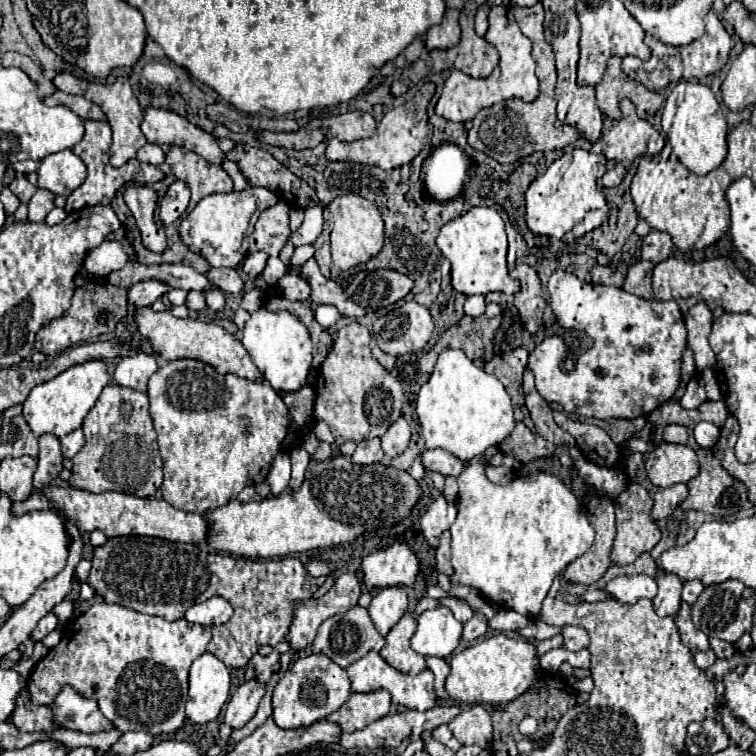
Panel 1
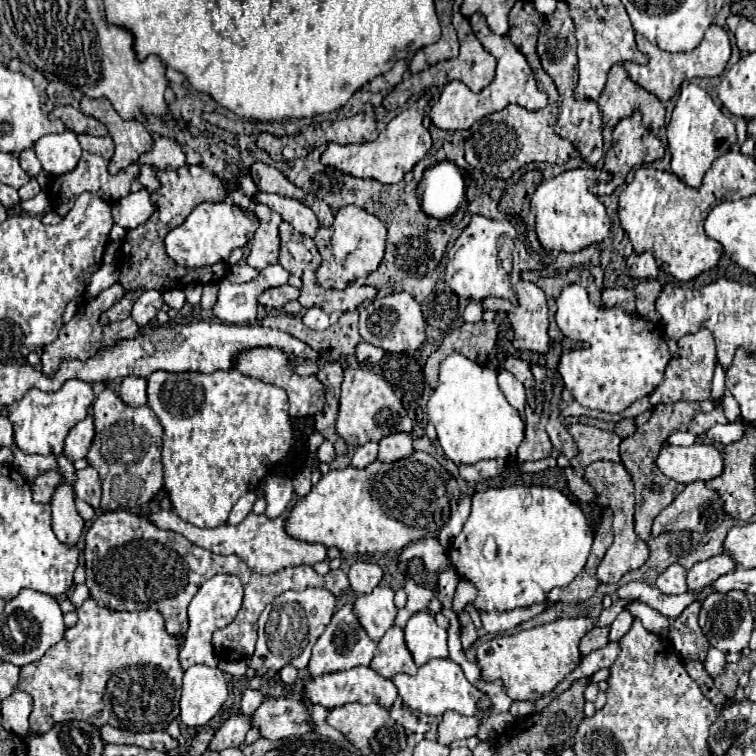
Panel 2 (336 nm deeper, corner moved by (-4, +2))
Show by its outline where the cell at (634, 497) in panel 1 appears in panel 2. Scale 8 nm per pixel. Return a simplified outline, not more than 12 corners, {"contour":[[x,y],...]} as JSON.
{"contour":[[588,465],[596,503],[614,511],[614,543],[598,565],[618,583],[650,555],[634,533],[634,483],[624,465]]}

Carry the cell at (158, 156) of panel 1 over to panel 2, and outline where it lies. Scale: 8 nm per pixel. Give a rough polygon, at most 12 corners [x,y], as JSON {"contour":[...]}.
{"contour":[[140,165],[138,181],[150,193],[160,187],[156,171]]}

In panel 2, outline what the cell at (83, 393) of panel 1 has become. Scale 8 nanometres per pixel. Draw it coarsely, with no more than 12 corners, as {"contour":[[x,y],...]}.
{"contour":[[70,379],[56,393],[30,389],[8,419],[22,453],[60,455],[94,403]]}

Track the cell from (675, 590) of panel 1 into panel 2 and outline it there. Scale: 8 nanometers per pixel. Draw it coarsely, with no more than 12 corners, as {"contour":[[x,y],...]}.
{"contour":[[728,553],[688,569],[688,589],[700,591],[736,569]]}

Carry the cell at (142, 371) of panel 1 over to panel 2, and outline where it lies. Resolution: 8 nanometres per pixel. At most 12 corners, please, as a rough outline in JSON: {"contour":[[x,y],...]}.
{"contour":[[126,377],[120,399],[130,407],[146,405],[146,379]]}

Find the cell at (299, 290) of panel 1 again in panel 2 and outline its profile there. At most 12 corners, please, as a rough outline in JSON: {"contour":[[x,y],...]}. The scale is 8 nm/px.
{"contour":[[292,285],[264,291],[258,297],[260,305],[284,307],[298,299],[300,291]]}

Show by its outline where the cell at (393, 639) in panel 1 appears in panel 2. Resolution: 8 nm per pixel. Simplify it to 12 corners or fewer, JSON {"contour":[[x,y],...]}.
{"contour":[[390,627],[370,667],[386,679],[416,675],[404,631]]}

